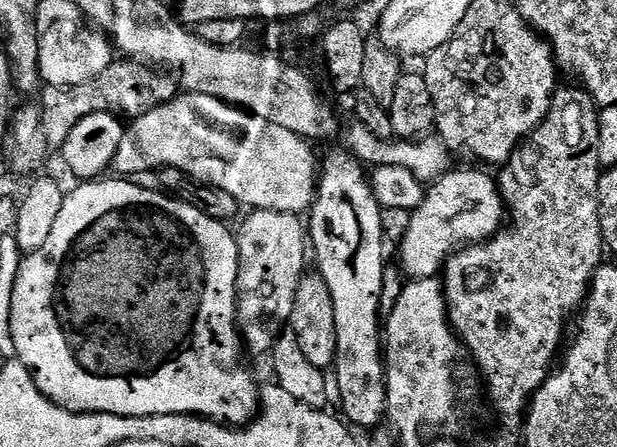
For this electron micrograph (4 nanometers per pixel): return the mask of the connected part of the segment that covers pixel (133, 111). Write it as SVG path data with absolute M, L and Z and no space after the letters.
M128 58L114 59L113 64L99 74L99 78L91 78L91 82L83 86L70 89L46 87L40 93L39 107L48 147L60 150L67 142L67 134L71 134L71 130L75 130L75 126L79 126L79 122L91 114L112 112L118 118L136 118L147 114L158 104L172 100L178 92L178 81L172 75L161 70L154 71L150 65Z

